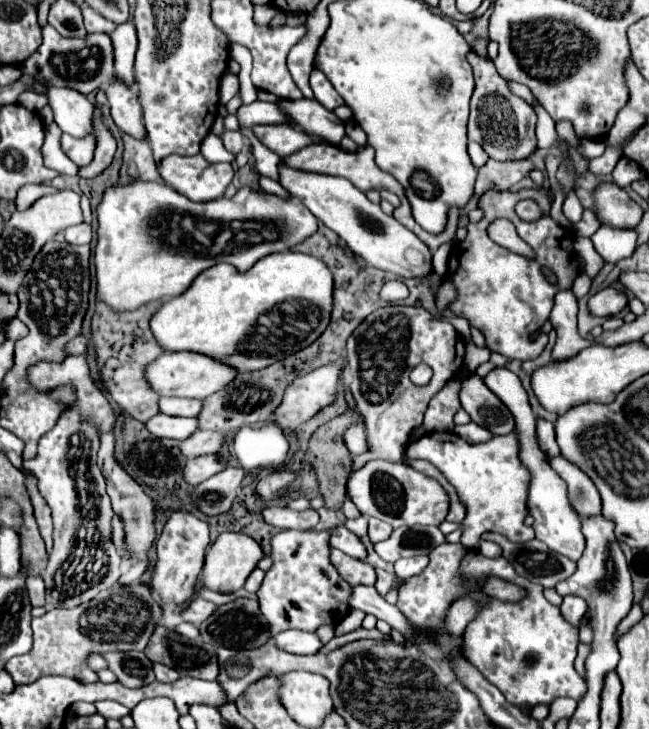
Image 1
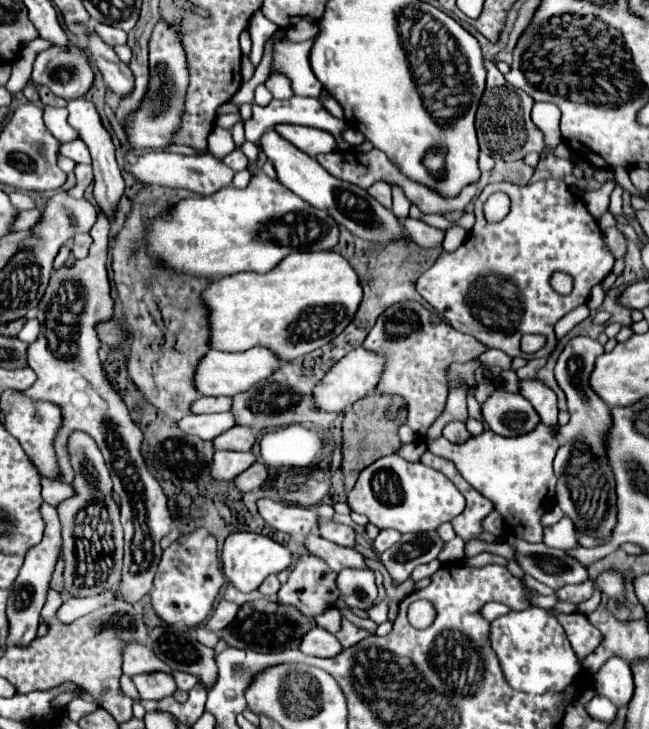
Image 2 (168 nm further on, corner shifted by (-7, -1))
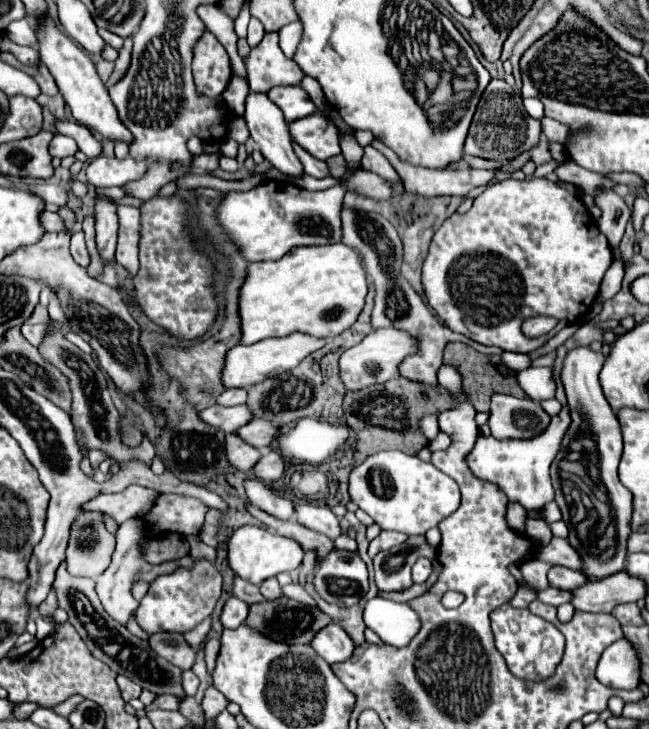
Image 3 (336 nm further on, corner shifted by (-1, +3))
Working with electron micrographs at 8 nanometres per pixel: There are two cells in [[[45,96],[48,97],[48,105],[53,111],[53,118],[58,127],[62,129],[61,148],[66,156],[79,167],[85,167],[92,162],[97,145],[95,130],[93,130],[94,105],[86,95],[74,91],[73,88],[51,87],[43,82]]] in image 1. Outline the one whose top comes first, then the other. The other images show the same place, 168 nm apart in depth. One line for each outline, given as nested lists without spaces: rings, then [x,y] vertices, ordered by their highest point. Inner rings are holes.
[[[43,82],[48,105],[53,111],[53,118],[62,133],[75,137],[93,135],[94,105],[86,95],[74,91],[73,88],[51,87]]]
[[[62,133],[61,148],[66,156],[79,167],[85,167],[92,162],[97,145],[95,135],[75,137],[68,133]]]

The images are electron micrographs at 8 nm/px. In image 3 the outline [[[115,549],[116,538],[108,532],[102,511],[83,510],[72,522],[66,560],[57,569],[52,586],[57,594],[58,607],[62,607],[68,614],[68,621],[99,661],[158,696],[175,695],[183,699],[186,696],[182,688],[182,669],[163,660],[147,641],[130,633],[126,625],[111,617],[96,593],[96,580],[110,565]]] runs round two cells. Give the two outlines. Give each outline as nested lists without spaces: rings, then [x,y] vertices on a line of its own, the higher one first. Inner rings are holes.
[[[83,510],[72,522],[66,547],[66,569],[70,575],[97,580],[110,565],[116,538],[108,532],[102,511]]]
[[[65,561],[57,569],[52,586],[57,594],[58,607],[62,607],[68,614],[68,621],[79,632],[79,636],[83,638],[93,656],[109,665],[117,674],[129,677],[143,689],[148,689],[158,696],[175,695],[185,698],[182,669],[163,660],[163,657],[159,657],[155,650],[151,649],[147,641],[130,633],[126,625],[111,617],[103,608],[95,587],[96,580],[70,575]]]

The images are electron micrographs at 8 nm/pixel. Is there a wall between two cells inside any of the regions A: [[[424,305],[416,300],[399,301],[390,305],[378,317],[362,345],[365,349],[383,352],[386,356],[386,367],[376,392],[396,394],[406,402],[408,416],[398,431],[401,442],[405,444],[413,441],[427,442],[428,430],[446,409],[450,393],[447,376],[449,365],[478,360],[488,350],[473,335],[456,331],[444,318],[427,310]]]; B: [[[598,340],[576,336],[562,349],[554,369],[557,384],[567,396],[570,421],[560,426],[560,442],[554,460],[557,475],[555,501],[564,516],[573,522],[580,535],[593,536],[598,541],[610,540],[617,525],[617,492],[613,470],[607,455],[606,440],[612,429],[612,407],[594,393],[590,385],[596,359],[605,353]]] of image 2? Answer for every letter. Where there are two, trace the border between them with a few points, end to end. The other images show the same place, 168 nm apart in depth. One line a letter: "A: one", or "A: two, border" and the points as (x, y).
A: one
B: one

